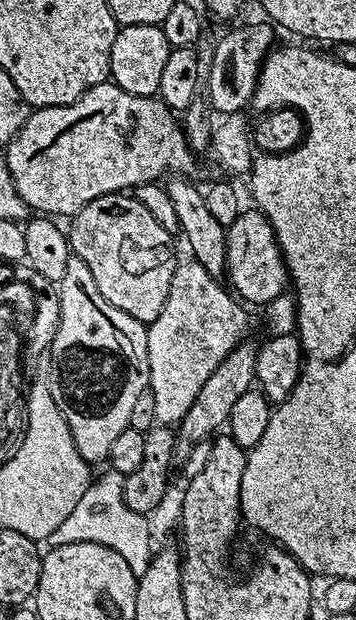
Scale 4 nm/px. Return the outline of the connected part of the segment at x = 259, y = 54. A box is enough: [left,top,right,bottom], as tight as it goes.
[205,24,276,114]

